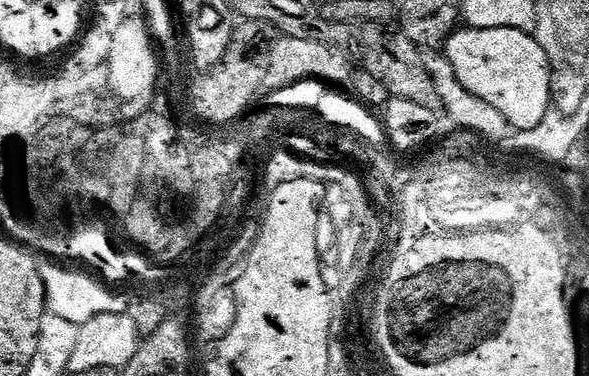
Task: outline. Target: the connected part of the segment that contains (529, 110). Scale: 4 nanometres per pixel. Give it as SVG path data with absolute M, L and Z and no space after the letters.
M462 27L446 40L444 54L463 87L498 108L515 130L537 130L551 112L550 64L533 35L519 29Z

